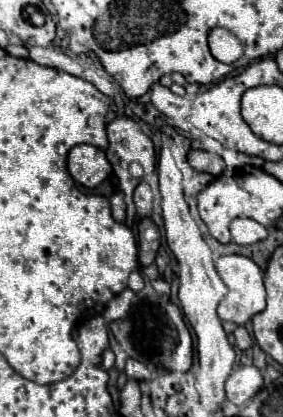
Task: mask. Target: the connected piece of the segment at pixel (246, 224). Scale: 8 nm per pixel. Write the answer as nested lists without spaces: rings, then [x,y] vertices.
[[[235,218],[231,222],[231,236],[237,244],[255,244],[267,238],[267,230],[251,218]]]

